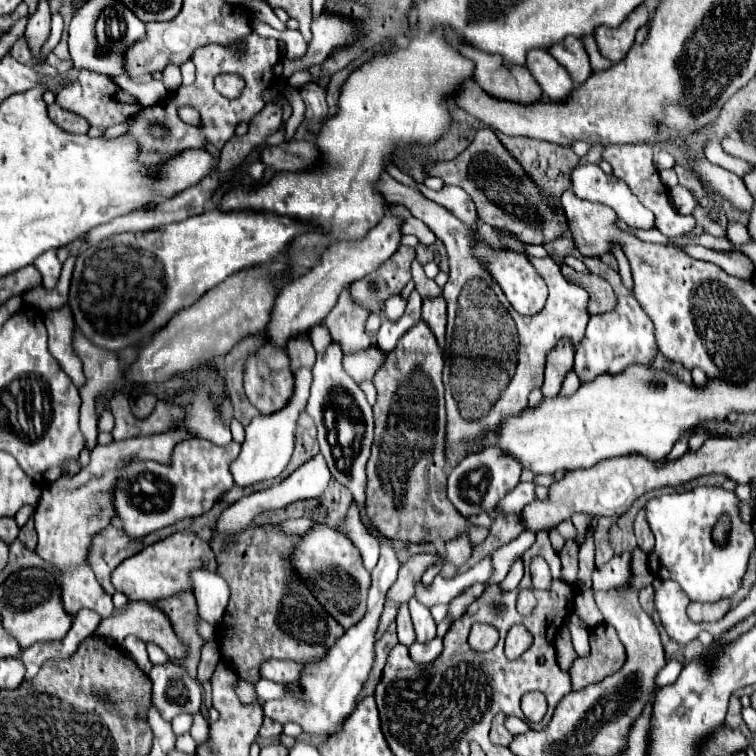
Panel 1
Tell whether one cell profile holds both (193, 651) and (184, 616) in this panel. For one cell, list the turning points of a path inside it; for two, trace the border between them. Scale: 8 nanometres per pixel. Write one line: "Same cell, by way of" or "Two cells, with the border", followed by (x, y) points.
Same cell, by way of (192, 634)

